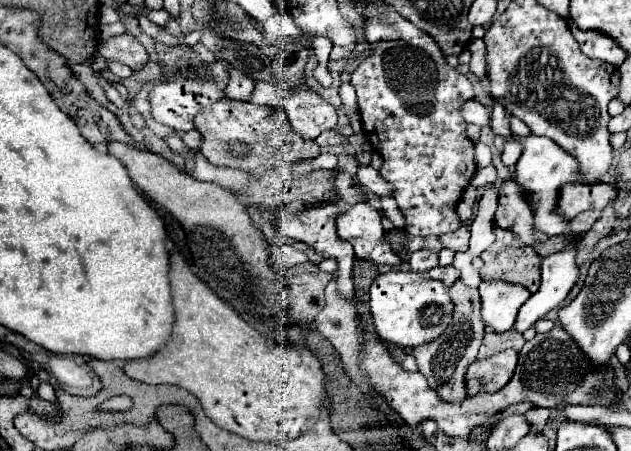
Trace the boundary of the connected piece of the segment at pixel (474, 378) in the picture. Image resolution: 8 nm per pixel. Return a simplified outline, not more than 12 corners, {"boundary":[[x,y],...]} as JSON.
{"boundary":[[517,350],[477,360],[467,394],[497,392],[513,376]]}

